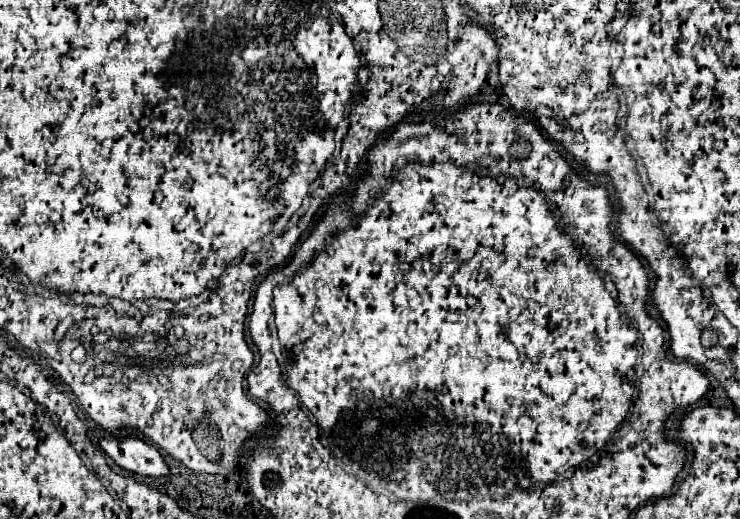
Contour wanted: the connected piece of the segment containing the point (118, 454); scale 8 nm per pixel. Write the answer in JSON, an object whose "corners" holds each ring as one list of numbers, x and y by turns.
{"corners":[[110,436,106,440,100,440,100,446,120,468,132,474,152,476,152,478,162,478,170,474,160,452,154,446,142,442,140,438,122,440,118,436]]}

